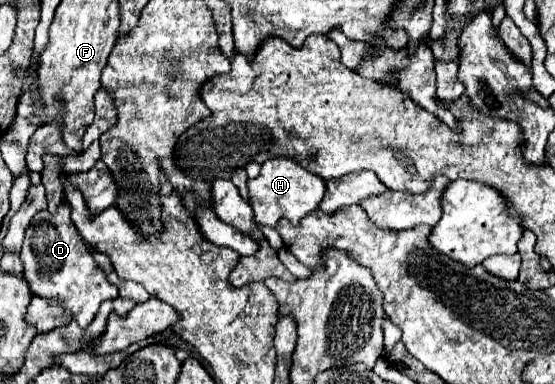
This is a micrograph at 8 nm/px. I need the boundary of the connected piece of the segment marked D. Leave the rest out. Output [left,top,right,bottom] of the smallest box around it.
[20,203,118,329]

